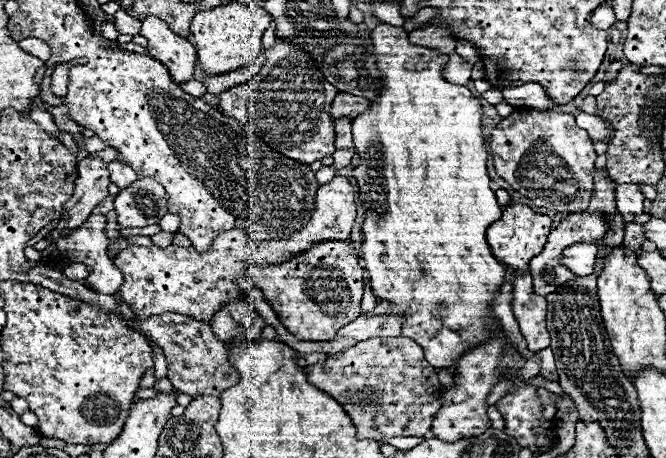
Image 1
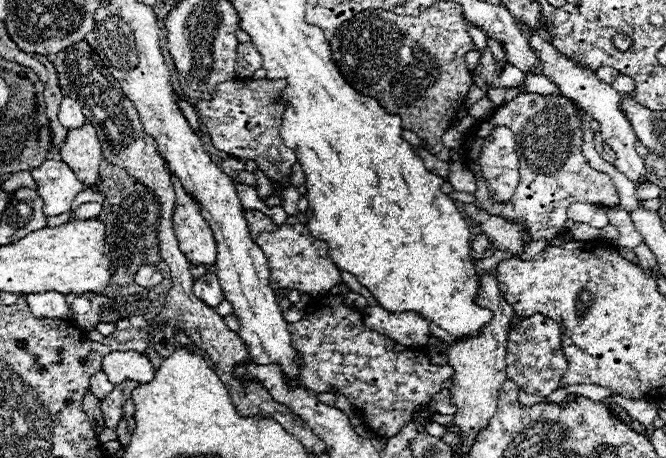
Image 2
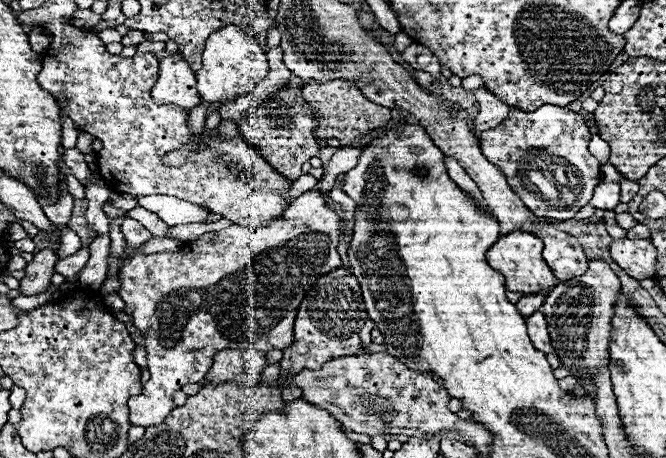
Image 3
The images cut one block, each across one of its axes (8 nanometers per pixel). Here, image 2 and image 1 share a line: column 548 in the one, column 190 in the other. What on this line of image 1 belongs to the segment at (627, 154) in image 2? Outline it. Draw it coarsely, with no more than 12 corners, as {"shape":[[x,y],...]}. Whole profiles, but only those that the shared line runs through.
{"shape":[[146,18],[140,36],[148,54],[164,62],[176,84],[192,78],[196,48]]}

